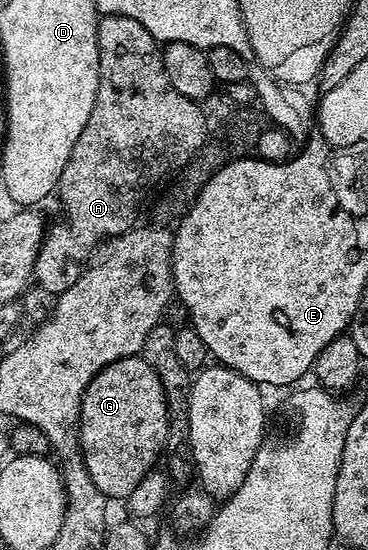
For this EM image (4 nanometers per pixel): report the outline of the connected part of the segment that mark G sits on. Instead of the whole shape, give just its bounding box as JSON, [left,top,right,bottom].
[80,361,168,498]

